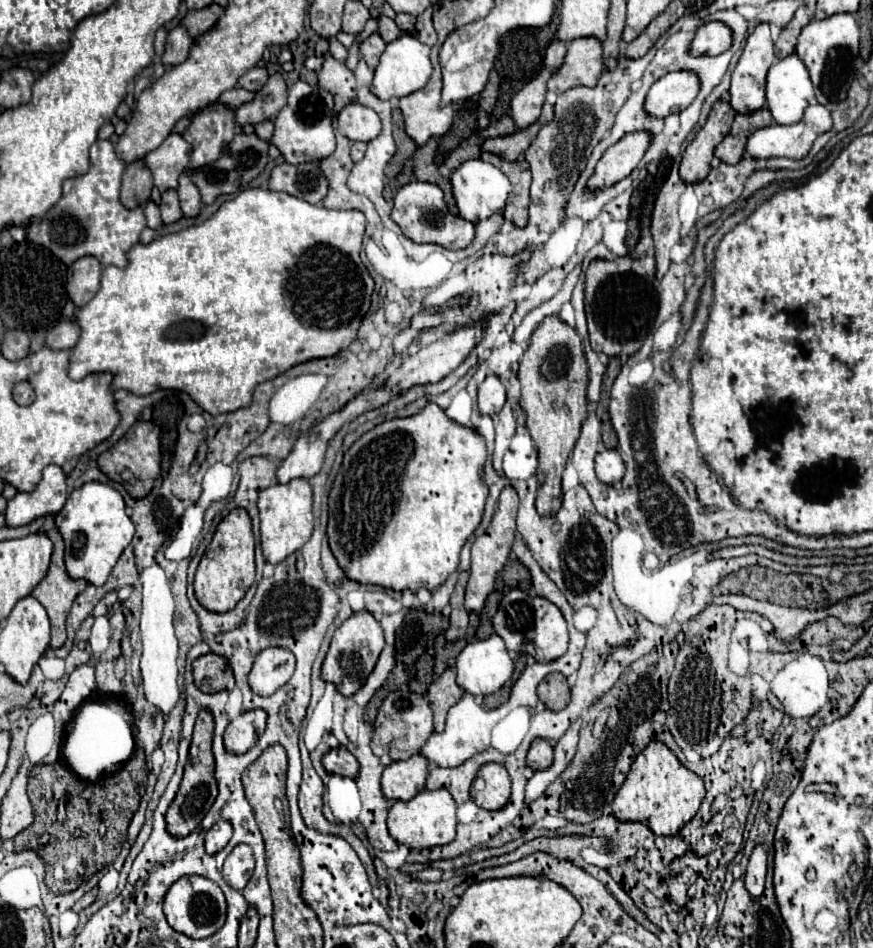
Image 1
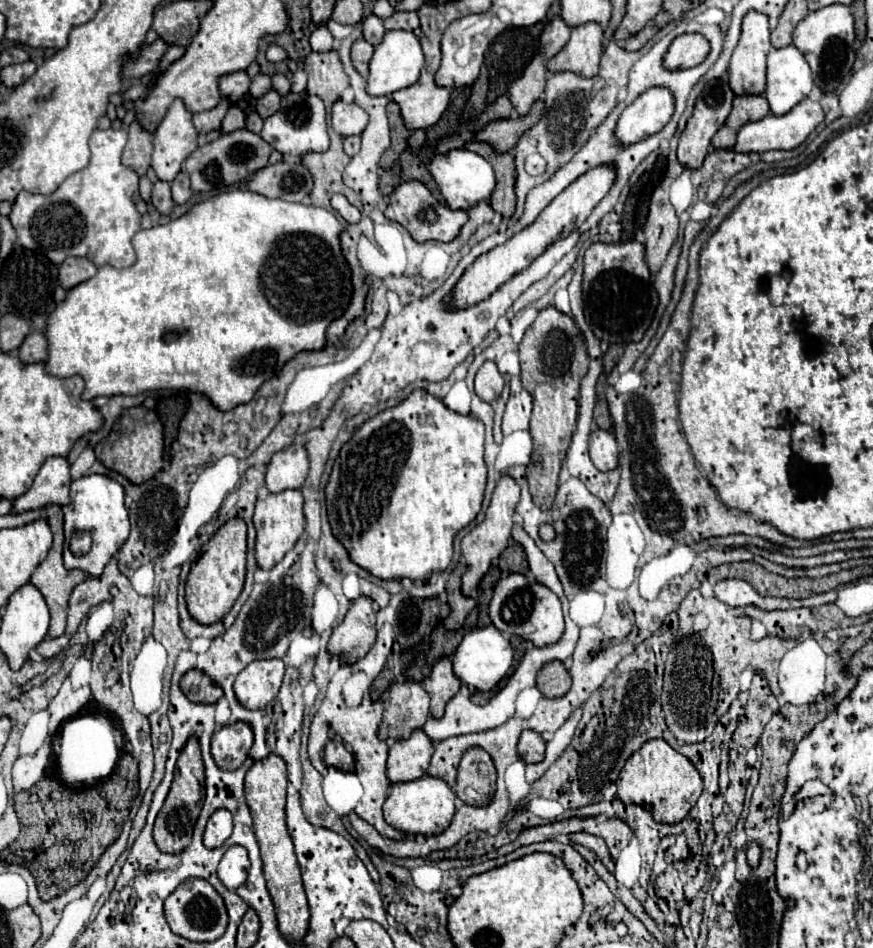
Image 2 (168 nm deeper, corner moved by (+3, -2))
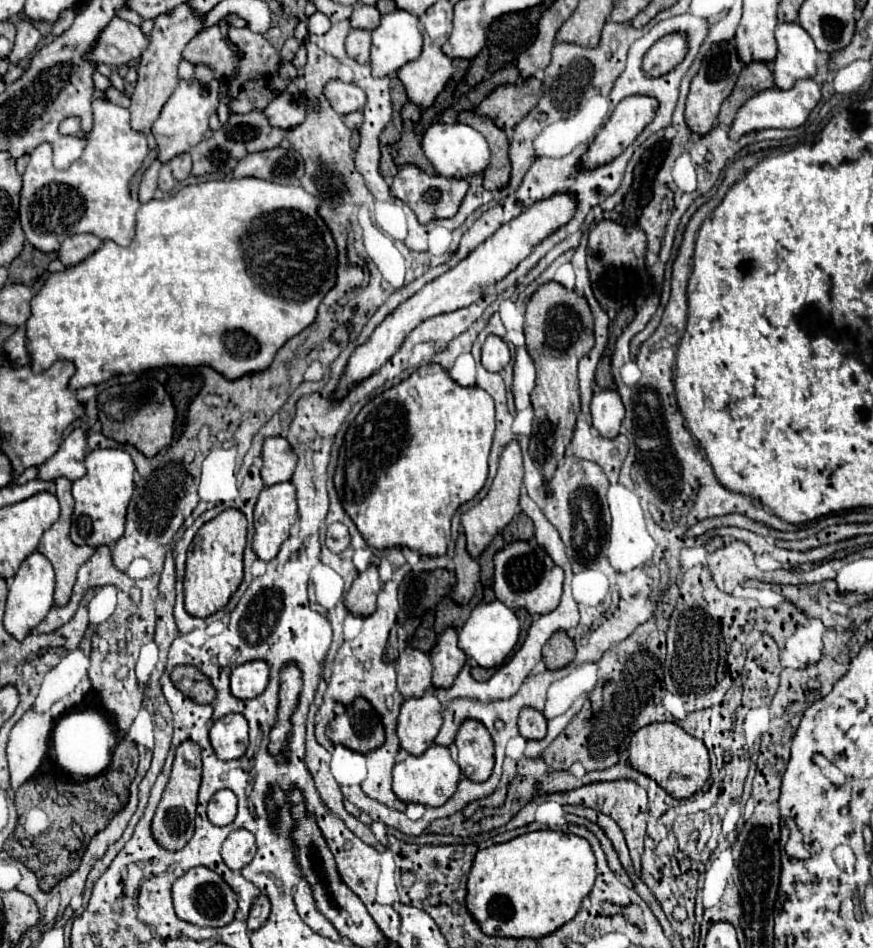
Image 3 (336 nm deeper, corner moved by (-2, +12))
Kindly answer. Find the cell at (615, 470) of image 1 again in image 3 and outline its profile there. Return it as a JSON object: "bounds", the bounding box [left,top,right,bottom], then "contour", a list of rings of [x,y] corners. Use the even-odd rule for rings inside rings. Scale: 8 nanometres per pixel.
{"bounds":[590,388,624,438],"contour":[[[596,388],[590,402],[590,412],[594,428],[604,438],[614,438],[620,432],[620,424],[624,420],[624,404],[614,388]]]}

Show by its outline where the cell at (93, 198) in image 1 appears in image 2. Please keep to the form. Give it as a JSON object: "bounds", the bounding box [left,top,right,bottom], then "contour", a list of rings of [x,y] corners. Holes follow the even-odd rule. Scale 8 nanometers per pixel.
{"bounds":[9,128,141,266],"contour":[[[123,128],[95,130],[89,140],[91,162],[87,168],[69,176],[51,196],[21,192],[9,214],[17,242],[29,250],[41,250],[53,264],[61,264],[67,256],[83,256],[95,266],[133,266],[131,238],[141,228],[141,214],[133,202],[139,176],[121,164],[125,144],[127,130]]]}

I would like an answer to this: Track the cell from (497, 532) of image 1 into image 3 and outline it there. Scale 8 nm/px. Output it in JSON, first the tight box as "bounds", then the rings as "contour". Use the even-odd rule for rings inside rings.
{"bounds":[462,440,524,558],"contour":[[[512,440],[510,444],[506,444],[502,456],[500,456],[500,464],[498,464],[498,472],[494,476],[494,482],[488,490],[488,494],[470,510],[466,510],[462,514],[462,526],[468,538],[468,552],[472,558],[478,558],[480,552],[492,542],[492,538],[520,512],[518,506],[518,498],[520,498],[520,486],[522,486],[522,476],[524,476],[524,468],[522,468],[522,452],[520,452],[520,444],[518,440]]]}

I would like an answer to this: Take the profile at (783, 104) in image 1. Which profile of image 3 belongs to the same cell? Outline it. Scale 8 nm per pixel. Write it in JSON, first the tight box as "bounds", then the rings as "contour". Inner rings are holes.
{"bounds":[772,22,818,90],"contour":[[[784,22],[776,28],[778,56],[772,62],[776,86],[788,90],[796,80],[816,76],[818,50],[810,34],[798,22]]]}

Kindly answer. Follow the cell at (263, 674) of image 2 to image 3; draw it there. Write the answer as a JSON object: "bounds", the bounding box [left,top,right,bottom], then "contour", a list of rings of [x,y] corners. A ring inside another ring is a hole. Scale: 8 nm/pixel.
{"bounds":[230,660,270,700],"contour":[[[262,660],[246,662],[234,668],[230,674],[230,692],[240,700],[256,698],[268,686],[268,672],[270,668]]]}

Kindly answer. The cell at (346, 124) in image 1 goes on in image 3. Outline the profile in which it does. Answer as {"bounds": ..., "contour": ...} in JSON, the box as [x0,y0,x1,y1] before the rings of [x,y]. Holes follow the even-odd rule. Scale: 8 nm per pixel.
{"bounds":[324,80,366,114],"contour":[[[330,80],[324,86],[324,96],[338,114],[350,114],[362,110],[366,104],[366,94],[356,84],[346,84],[342,80]]]}

